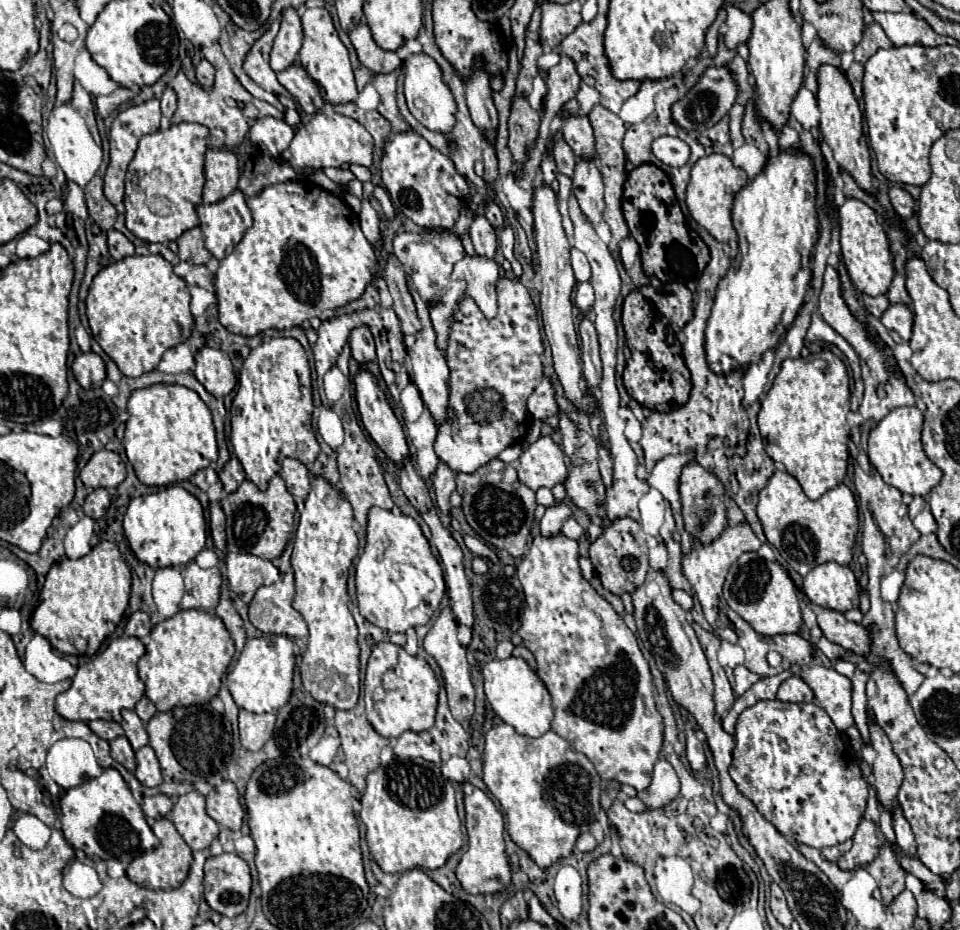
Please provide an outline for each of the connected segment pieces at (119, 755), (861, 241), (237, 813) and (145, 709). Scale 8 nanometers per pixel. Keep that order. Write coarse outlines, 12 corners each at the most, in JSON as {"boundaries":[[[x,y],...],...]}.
{"boundaries":[[[126,736],[110,742],[110,754],[130,772],[136,770],[134,750]],[[856,198],[838,210],[842,256],[860,294],[894,278],[888,236]],[[232,782],[206,796],[206,812],[222,828],[240,830],[244,810]],[[144,696],[136,714],[144,724],[156,714],[154,704]]]}

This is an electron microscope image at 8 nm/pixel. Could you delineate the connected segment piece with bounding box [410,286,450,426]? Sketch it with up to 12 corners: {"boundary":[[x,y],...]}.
{"boundary":[[416,296],[424,332],[410,350],[414,384],[434,424],[448,422],[448,364],[436,348],[428,308]]}

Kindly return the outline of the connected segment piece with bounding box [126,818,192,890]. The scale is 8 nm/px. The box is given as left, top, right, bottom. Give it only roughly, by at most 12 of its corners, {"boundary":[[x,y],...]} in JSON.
{"boundary":[[168,818],[152,830],[160,846],[132,860],[126,876],[172,890],[190,872],[192,850]]}

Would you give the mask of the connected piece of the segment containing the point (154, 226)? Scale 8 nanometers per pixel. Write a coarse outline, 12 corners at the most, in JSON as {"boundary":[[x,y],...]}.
{"boundary":[[208,128],[140,138],[126,228],[168,244],[198,226]]}

